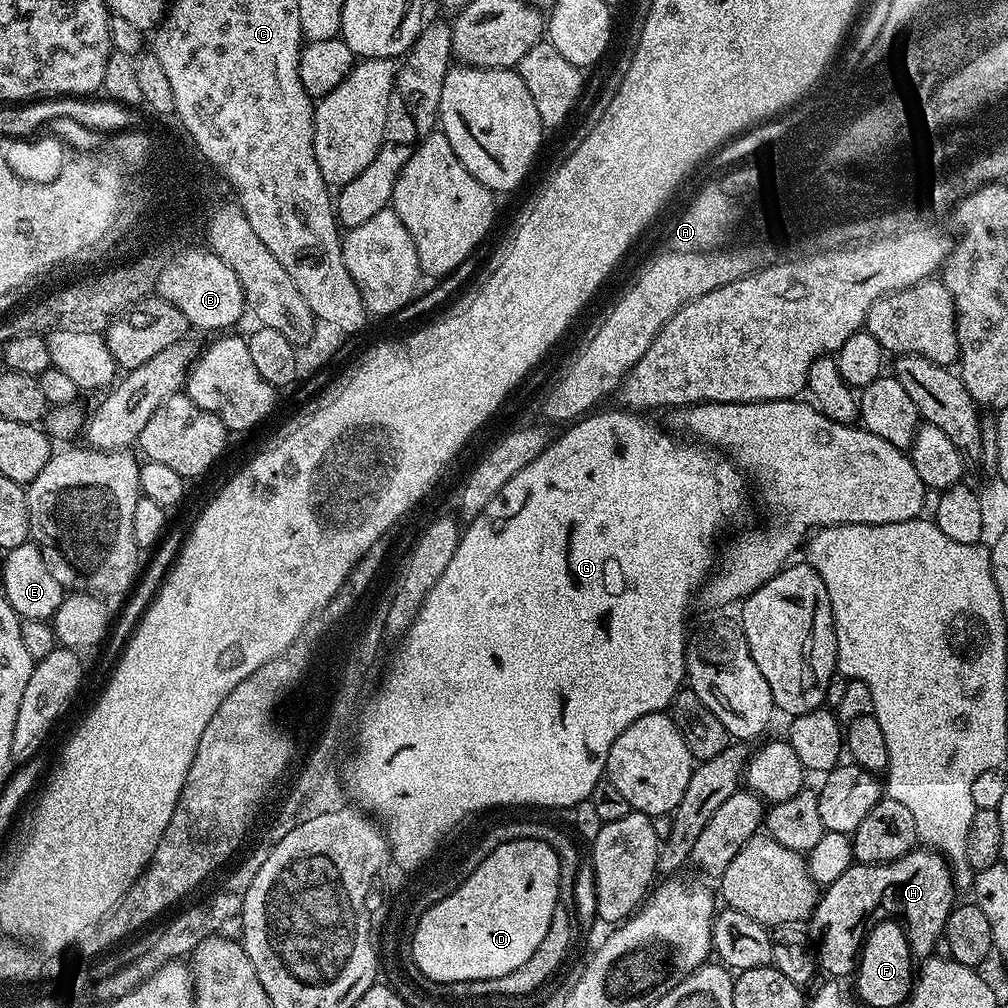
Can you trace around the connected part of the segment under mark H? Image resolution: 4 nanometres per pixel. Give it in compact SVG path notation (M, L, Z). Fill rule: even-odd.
M920 846L889 864L857 864L823 889L810 917L810 936L821 973L848 978L855 973L864 939L876 924L893 919L904 925L912 955L933 955L934 944L944 934L948 915L954 907L954 881L947 860ZM848 976L848 977L844 977Z

